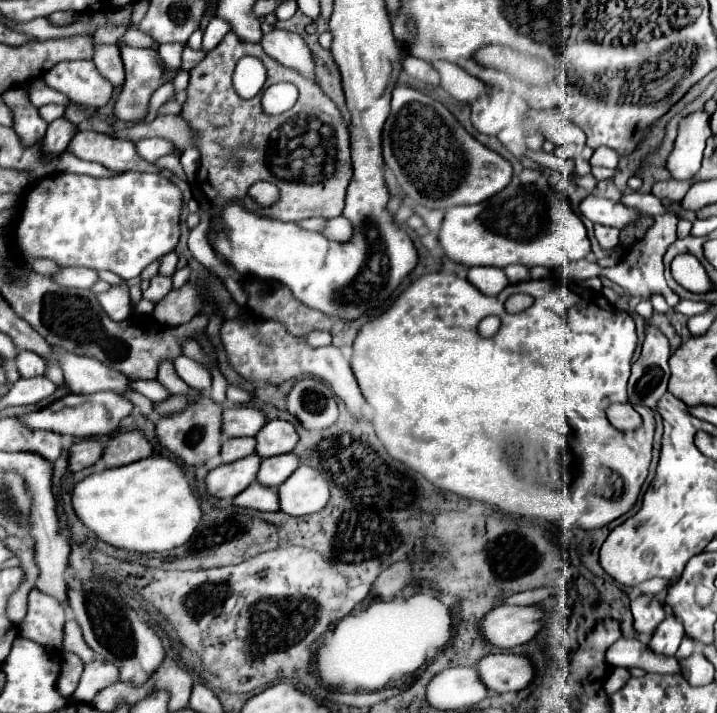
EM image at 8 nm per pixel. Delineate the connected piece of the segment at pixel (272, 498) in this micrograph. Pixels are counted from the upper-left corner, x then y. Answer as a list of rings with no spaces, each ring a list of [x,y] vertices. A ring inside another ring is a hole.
[[[252,483],[248,489],[234,497],[234,505],[256,511],[278,511],[278,493],[274,487]]]

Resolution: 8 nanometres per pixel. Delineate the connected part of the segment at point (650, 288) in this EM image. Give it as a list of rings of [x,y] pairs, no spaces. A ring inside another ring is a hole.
[[[668,213],[668,215],[654,215],[654,225],[644,233],[644,237],[640,241],[636,241],[634,245],[630,245],[630,255],[626,259],[620,259],[620,263],[616,263],[614,267],[608,269],[600,269],[600,273],[604,277],[608,277],[610,281],[618,283],[626,295],[618,297],[616,307],[618,309],[626,309],[628,311],[628,303],[632,297],[638,299],[650,299],[652,295],[662,295],[666,299],[666,303],[670,307],[676,307],[680,303],[680,297],[668,287],[666,279],[664,279],[664,253],[668,249],[668,245],[676,239],[676,215]]]

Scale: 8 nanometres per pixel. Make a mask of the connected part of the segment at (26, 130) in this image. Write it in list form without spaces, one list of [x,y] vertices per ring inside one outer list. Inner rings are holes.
[[[10,89],[2,95],[4,103],[12,109],[14,125],[12,129],[20,137],[24,147],[32,147],[42,141],[48,123],[38,115],[38,109],[30,103],[28,93],[24,89]]]

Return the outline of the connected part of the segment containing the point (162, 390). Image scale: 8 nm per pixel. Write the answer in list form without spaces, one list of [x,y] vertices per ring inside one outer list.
[[[156,379],[156,381],[134,381],[134,389],[146,395],[154,403],[162,403],[170,397],[170,391]]]

